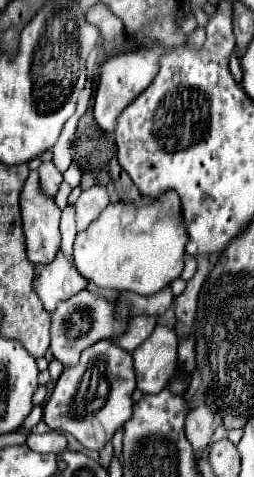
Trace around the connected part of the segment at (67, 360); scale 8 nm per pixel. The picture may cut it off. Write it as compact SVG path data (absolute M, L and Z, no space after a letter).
M81 291L73 295L69 301L63 301L57 311L53 313L51 321L51 351L55 359L59 359L65 367L77 365L79 355L83 349L91 347L93 343L101 339L113 339L125 335L129 327L129 317L117 319L117 301L109 301L99 293L93 291Z

